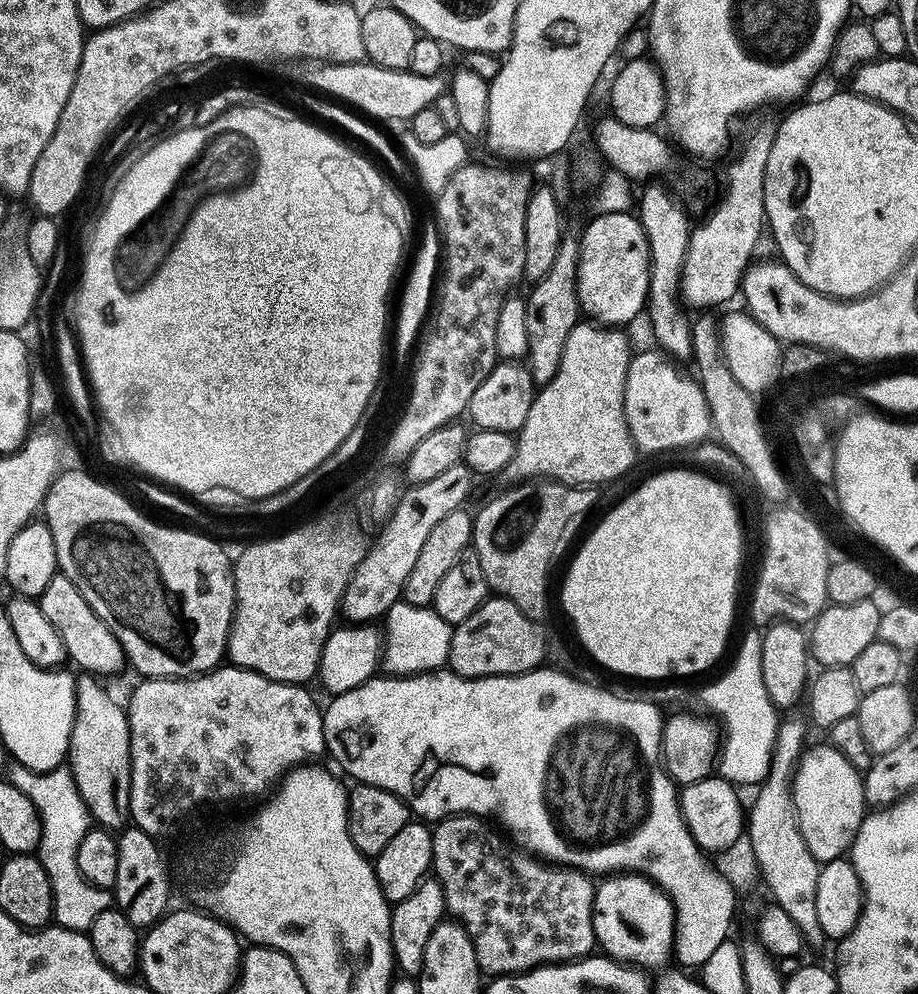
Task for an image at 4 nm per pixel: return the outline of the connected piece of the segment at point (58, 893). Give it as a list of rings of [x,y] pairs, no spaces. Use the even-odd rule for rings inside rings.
[[[56,776],[60,784],[56,784],[56,780],[32,780],[32,794],[29,798],[40,811],[43,832],[38,859],[48,871],[52,883],[55,923],[71,932],[88,934],[102,913],[113,907],[114,896],[109,889],[95,888],[88,883],[82,870],[78,870],[78,846],[82,846],[90,830],[90,813],[78,786],[72,788],[73,784],[68,784],[68,778]],[[44,788],[48,788],[48,792],[44,792]],[[68,792],[72,792],[72,800],[64,800]]]

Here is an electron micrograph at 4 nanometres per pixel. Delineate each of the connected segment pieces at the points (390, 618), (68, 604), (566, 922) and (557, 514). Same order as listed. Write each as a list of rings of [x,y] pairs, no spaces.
[[[399,603],[388,611],[386,617],[386,643],[382,664],[396,678],[411,678],[435,674],[445,667],[450,658],[453,625],[438,615],[435,607],[419,608],[413,604]]]
[[[63,574],[56,575],[50,586],[46,586],[46,590],[40,595],[38,603],[41,614],[46,616],[61,635],[67,659],[84,668],[80,670],[97,678],[105,678],[104,676],[116,676],[126,668],[126,657],[118,638],[108,629],[106,622],[102,622],[98,614],[94,614],[90,602],[82,598],[74,582],[70,582]]]
[[[449,816],[447,820],[439,821],[435,825],[432,837],[434,838],[434,869],[435,879],[440,881],[444,890],[444,897],[448,903],[447,911],[453,921],[470,934],[474,942],[474,950],[478,954],[480,971],[485,977],[499,978],[502,976],[519,976],[521,972],[532,972],[536,968],[547,968],[550,964],[575,964],[577,960],[586,960],[597,951],[598,941],[594,930],[594,914],[596,913],[596,889],[593,877],[587,872],[577,872],[575,868],[553,866],[523,850],[515,843],[503,840],[501,833],[489,823],[487,819],[479,816]]]
[[[543,478],[535,482],[520,482],[515,486],[508,486],[501,496],[496,496],[484,509],[474,516],[474,550],[480,559],[480,565],[484,567],[484,577],[488,579],[489,589],[497,597],[514,602],[514,606],[518,606],[518,610],[522,610],[529,616],[531,620],[544,622],[548,616],[548,568],[552,568],[556,564],[556,560],[560,560],[568,552],[568,547],[572,544],[572,539],[580,532],[580,527],[588,520],[588,515],[592,512],[592,507],[596,504],[597,489],[592,486],[573,486],[571,484],[561,484],[558,480],[545,480]]]

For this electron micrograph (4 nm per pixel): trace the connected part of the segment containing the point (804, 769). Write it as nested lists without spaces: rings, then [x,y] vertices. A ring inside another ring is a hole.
[[[809,747],[801,758],[800,765],[796,767],[792,797],[802,838],[806,838],[810,854],[814,854],[814,858],[822,866],[845,859],[864,825],[866,815],[864,776],[861,769],[855,768],[836,748]]]

